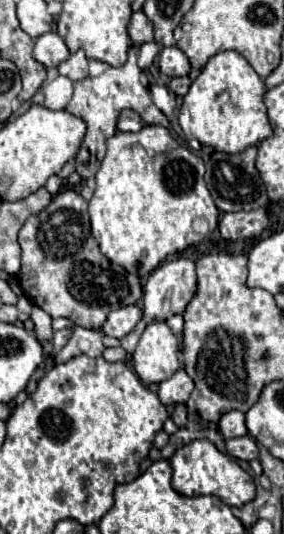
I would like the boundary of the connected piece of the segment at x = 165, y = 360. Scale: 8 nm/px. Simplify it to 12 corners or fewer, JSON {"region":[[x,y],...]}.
{"region":[[149,323],[133,353],[143,383],[161,383],[179,367],[177,337]]}

